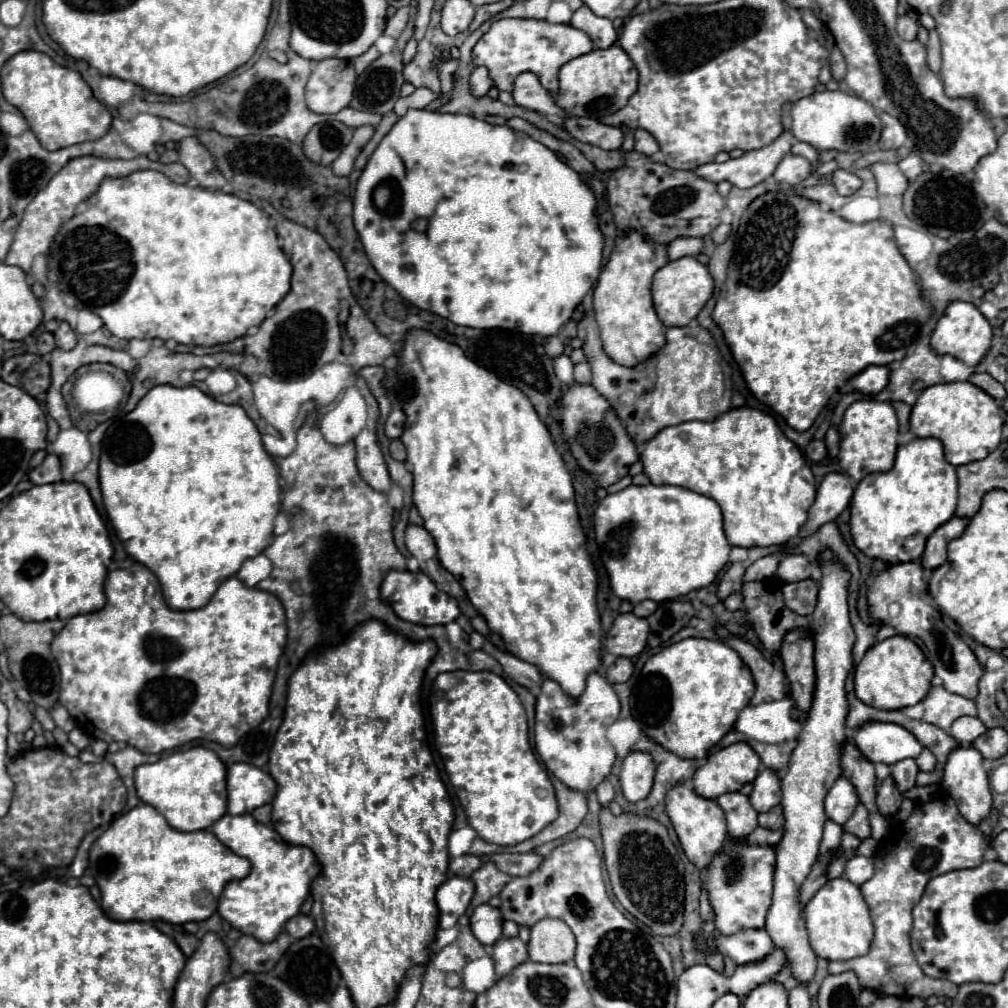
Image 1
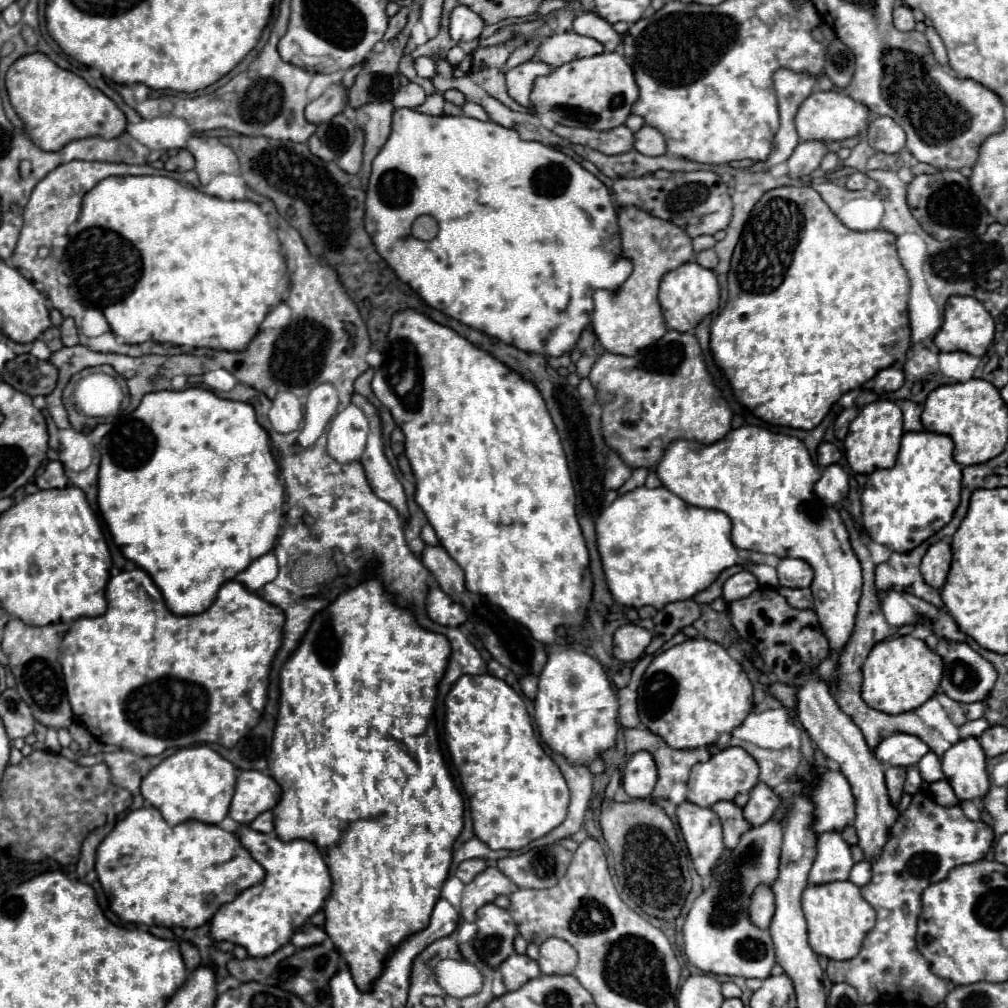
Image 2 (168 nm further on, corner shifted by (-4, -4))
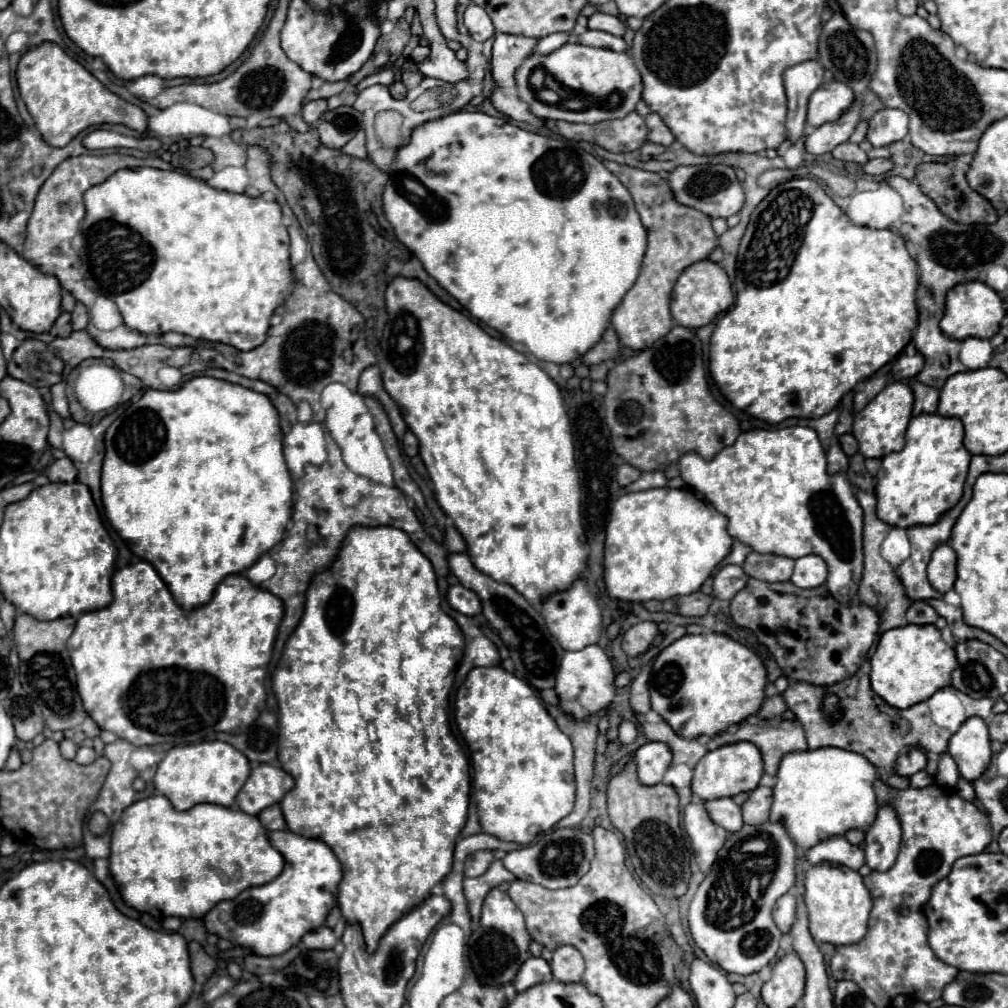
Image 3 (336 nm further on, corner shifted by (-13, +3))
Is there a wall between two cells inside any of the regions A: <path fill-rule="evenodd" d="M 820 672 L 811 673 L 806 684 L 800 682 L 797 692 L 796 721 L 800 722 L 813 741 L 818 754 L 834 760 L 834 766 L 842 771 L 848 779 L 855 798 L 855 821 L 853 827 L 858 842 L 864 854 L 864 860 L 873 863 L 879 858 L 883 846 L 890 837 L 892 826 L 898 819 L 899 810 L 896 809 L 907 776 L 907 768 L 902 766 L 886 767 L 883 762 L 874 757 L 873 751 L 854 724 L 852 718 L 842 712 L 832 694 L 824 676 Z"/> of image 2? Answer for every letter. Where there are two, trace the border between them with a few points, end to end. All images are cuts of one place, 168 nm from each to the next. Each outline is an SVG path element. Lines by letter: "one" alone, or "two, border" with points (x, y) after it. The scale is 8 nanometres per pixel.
A: two, border (886, 767), (884, 769), (885, 786), (890, 800), (895, 805)

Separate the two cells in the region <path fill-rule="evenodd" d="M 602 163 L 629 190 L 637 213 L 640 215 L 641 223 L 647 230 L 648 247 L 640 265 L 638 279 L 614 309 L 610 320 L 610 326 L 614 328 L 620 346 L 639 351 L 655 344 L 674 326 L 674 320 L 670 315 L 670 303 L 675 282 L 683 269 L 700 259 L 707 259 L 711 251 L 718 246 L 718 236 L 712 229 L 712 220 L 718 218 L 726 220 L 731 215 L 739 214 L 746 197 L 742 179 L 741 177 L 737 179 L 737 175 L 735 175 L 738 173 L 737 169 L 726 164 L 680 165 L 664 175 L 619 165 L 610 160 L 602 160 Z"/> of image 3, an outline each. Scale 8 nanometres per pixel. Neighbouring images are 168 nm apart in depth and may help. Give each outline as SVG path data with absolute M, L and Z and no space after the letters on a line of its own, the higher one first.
M602 160L602 163L629 190L641 223L647 230L648 247L638 279L614 309L610 320L620 346L639 351L655 344L674 326L670 303L675 282L683 269L700 259L708 258L718 246L718 236L712 229L710 217L677 202L668 186L666 175L619 165L610 160Z
M700 164L692 166L680 165L668 172L666 181L671 188L672 195L678 203L686 207L692 207L697 211L715 220L724 220L741 212L744 205L745 195L742 187L742 179L737 179L737 169L726 164Z

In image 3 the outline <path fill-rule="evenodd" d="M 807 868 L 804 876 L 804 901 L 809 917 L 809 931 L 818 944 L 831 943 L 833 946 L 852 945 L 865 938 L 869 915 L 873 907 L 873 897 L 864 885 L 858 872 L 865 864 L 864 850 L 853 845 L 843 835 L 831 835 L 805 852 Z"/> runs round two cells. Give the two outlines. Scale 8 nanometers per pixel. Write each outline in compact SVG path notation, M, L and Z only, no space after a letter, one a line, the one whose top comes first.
M831 835L805 852L807 866L829 863L858 871L865 864L864 850L853 845L843 835Z
M829 863L807 866L804 876L804 901L809 917L809 931L818 944L852 945L865 938L873 897L858 871Z

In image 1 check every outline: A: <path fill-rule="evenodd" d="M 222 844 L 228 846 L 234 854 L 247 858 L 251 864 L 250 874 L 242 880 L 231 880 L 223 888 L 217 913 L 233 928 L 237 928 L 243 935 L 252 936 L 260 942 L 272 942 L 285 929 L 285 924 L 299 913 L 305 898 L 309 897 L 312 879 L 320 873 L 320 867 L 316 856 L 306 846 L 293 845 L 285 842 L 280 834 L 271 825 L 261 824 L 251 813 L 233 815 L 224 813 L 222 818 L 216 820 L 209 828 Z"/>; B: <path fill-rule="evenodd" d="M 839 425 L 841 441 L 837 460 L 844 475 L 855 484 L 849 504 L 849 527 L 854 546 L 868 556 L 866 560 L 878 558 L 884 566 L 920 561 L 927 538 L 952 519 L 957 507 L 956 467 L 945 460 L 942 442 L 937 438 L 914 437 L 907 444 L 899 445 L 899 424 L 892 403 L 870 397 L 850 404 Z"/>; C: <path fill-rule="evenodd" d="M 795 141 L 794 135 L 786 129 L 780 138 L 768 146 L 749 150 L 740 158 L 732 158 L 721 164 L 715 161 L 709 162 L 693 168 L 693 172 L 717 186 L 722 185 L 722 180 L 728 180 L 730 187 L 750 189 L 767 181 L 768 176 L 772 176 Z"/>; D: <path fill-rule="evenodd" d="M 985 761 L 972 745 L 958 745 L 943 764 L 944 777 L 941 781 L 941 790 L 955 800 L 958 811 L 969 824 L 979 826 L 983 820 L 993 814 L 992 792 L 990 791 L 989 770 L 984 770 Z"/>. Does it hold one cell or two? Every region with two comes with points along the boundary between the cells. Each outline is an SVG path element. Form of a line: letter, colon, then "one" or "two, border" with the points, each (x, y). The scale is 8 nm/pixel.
A: one
B: two, border (899, 445), (895, 452), (893, 466), (890, 469), (868, 473), (855, 484)
C: one
D: one

